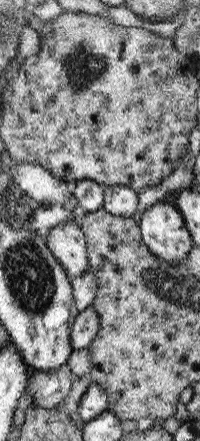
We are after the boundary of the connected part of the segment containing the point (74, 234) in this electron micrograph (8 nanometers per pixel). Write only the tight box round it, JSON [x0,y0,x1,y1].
[48,220,91,279]

